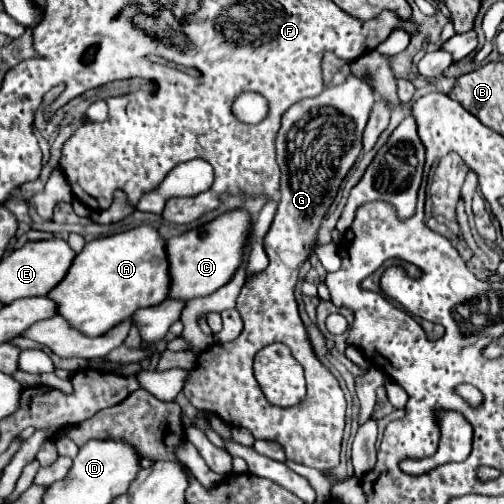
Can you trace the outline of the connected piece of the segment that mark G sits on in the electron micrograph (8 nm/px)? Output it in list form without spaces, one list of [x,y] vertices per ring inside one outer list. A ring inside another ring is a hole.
[[[349,74],[349,78],[339,84],[325,88],[315,100],[301,100],[293,104],[283,116],[281,116],[281,128],[275,138],[275,148],[277,148],[277,164],[281,168],[281,200],[277,206],[277,214],[273,218],[273,224],[265,236],[265,252],[269,256],[269,266],[259,272],[251,274],[237,298],[237,312],[243,316],[243,332],[227,344],[213,344],[209,350],[201,352],[197,356],[197,368],[191,372],[187,378],[183,392],[189,398],[189,402],[199,408],[199,410],[209,410],[217,414],[225,424],[229,426],[243,426],[249,428],[255,438],[261,440],[275,440],[283,446],[285,454],[289,460],[311,466],[311,468],[335,468],[339,466],[339,454],[341,454],[341,442],[345,428],[346,400],[343,392],[339,388],[339,382],[335,376],[315,358],[305,328],[301,324],[299,312],[297,312],[297,302],[293,296],[295,284],[297,284],[297,272],[301,264],[310,257],[310,250],[317,255],[319,262],[327,272],[335,272],[341,266],[341,256],[337,254],[337,246],[329,244],[315,245],[311,247],[311,242],[317,236],[321,218],[325,216],[327,208],[331,206],[341,180],[357,160],[363,142],[361,134],[367,124],[371,106],[375,102],[375,92],[367,80],[361,80],[355,74]],[[273,342],[283,342],[289,346],[293,352],[295,360],[305,368],[305,379],[307,383],[307,398],[299,406],[289,406],[289,408],[277,408],[267,402],[263,396],[257,380],[253,378],[253,358],[259,352],[259,348],[273,344]]]

